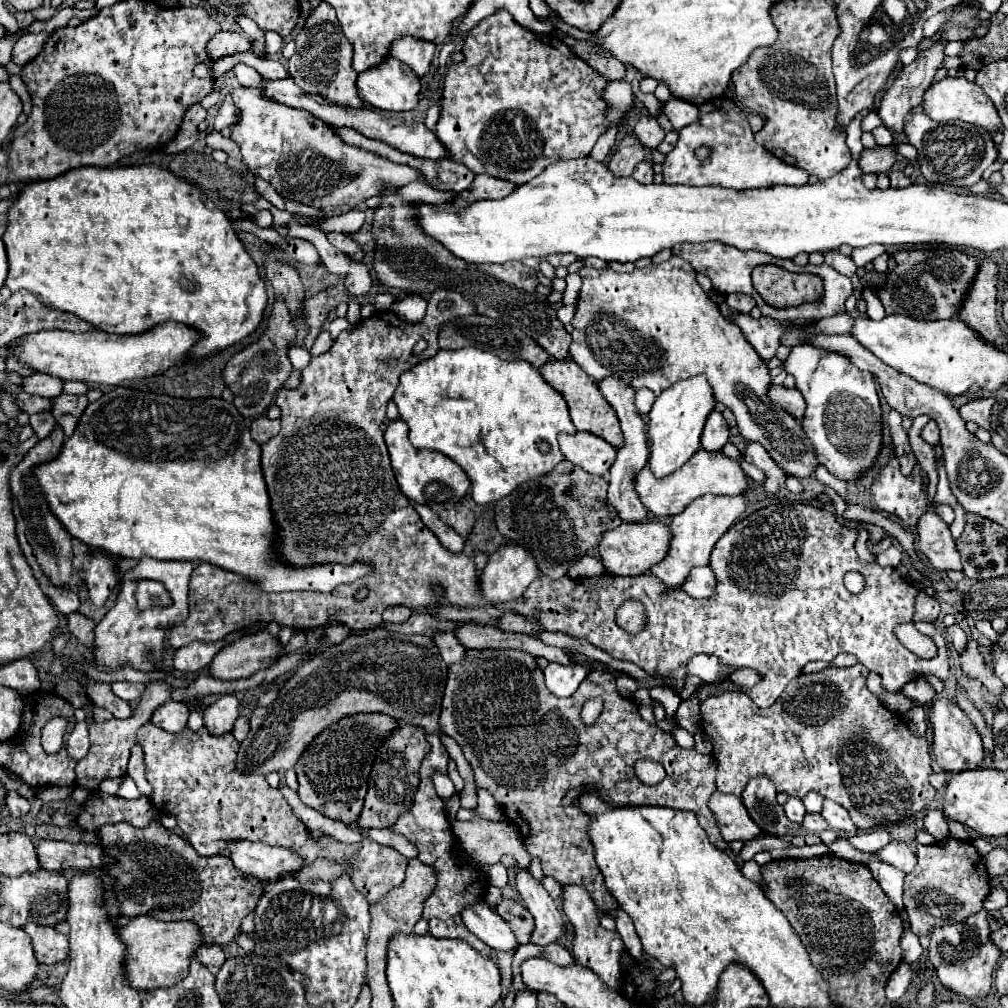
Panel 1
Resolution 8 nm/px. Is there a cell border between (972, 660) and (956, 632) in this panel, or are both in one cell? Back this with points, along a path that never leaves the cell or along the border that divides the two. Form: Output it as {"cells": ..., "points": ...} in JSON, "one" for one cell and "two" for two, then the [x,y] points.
{"cells":"two","points":[[957,655],[963,654],[964,649],[966,648],[967,631]]}

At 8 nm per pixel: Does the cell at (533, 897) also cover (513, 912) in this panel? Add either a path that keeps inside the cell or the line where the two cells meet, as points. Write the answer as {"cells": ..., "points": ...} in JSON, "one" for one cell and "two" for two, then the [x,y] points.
{"cells":"two","points":[[520,901],[523,902],[523,904],[527,907],[527,910],[530,911],[535,921],[535,929],[532,933],[530,942]]}

